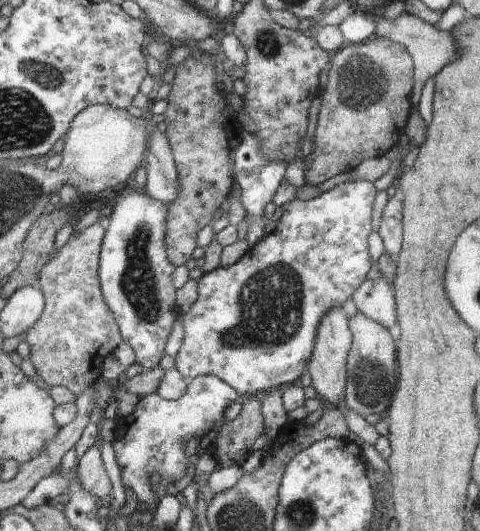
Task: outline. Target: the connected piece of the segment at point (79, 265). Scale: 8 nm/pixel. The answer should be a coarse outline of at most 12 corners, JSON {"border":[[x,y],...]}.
{"border":[[105,226],[75,230],[37,282],[23,335],[46,384],[76,396],[123,342],[104,300]]}

